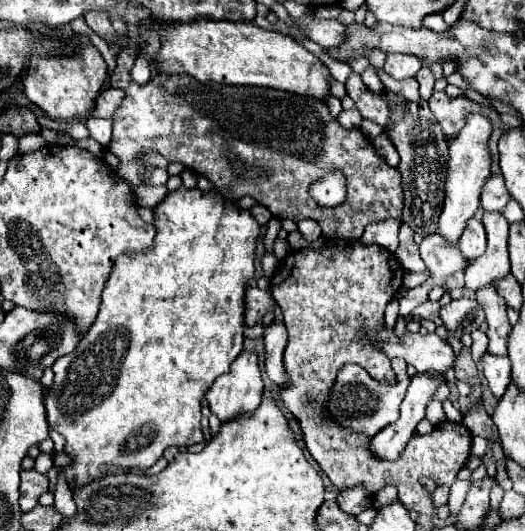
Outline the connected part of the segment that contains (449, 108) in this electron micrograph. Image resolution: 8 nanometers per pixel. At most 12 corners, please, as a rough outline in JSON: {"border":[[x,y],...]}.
{"border":[[432,94],[428,104],[446,138],[460,132],[472,110],[488,114],[490,106],[464,96]]}

